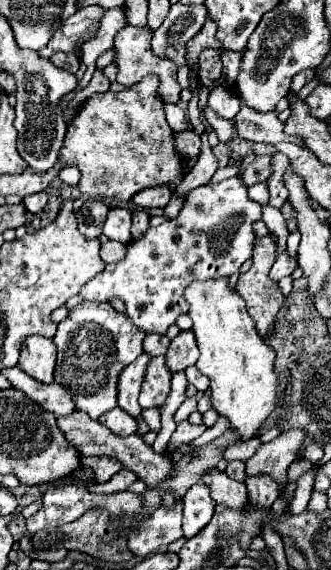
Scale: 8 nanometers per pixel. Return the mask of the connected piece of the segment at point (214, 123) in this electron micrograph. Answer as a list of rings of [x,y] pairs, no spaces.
[[[209,107],[205,109],[205,119],[207,119],[207,123],[217,131],[217,135],[219,135],[219,141],[223,141],[223,143],[227,143],[231,137],[233,137],[233,121],[229,121],[229,119],[221,119],[221,117],[217,117]]]

